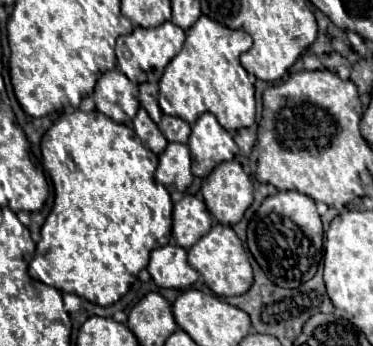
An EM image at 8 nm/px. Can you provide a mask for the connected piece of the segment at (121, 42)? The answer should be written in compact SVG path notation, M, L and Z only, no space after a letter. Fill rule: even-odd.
M165 22L159 28L139 28L137 26L131 34L117 38L115 54L117 54L119 70L135 84L159 82L159 78L163 76L163 70L169 64L169 60L181 50L183 40L185 40L185 32L171 22Z

